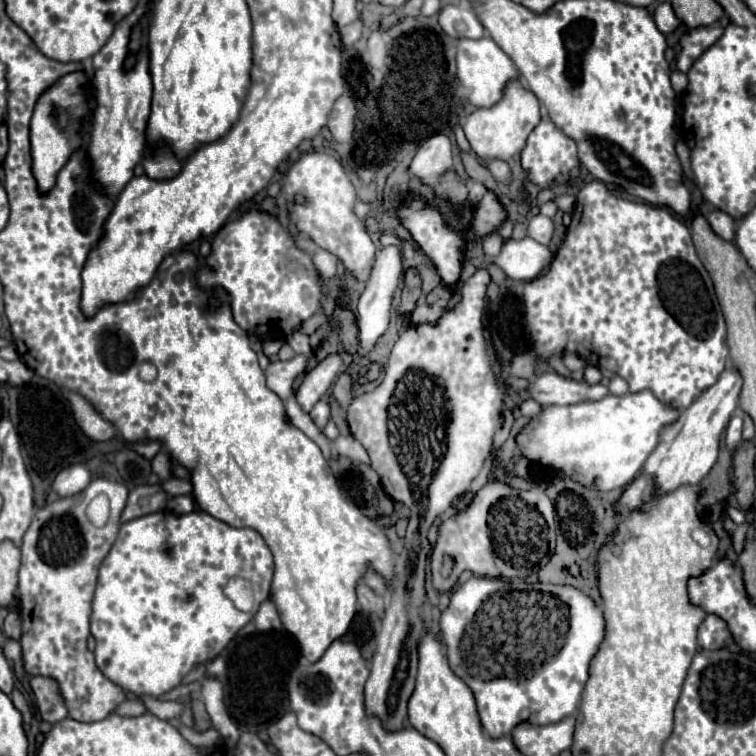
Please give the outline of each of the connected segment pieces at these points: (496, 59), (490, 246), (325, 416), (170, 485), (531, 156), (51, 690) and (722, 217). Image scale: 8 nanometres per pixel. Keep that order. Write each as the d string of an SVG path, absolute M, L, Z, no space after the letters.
M489 36L479 38L479 40L469 40L461 38L457 46L457 78L461 84L469 90L469 100L471 104L479 108L491 108L503 98L503 90L507 82L515 80L519 76L513 60L497 46L497 42Z
M491 232L491 234L487 234L487 236L481 240L481 244L483 244L483 252L485 252L485 254L497 256L499 250L501 250L503 240L501 240L501 236L499 236L497 232Z
M319 400L309 414L311 414L317 428L325 428L325 424L329 422L329 404L325 400Z
M169 478L161 486L169 496L181 496L181 494L191 494L193 492L191 482L183 480L183 478Z
M543 114L541 122L533 128L521 150L521 168L529 184L537 184L541 188L547 188L551 184L567 184L579 176L577 144L573 138L565 136L563 130L559 130L547 114Z
M35 676L35 678L29 678L29 684L35 692L37 706L39 706L41 718L45 722L53 724L53 722L59 722L59 720L67 718L67 708L63 704L63 698L59 694L59 686L57 686L55 680Z
M713 210L713 212L709 212L707 222L719 238L723 238L727 242L733 242L733 238L735 238L735 220L731 220L731 216L727 216L721 210Z

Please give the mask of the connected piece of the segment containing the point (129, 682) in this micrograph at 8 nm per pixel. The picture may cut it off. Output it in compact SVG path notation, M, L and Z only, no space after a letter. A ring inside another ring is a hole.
M169 510L125 522L99 568L93 598L91 634L97 642L97 668L133 694L161 696L171 692L197 664L219 656L235 634L251 622L261 602L269 598L272 578L273 556L253 528L227 526L207 512L175 516ZM233 576L243 576L253 582L253 610L249 614L237 610L223 594L223 586Z

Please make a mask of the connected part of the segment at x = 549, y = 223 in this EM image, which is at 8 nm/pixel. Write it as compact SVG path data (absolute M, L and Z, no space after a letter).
M539 214L539 216L533 216L533 218L529 220L527 230L529 230L529 236L531 236L533 240L537 240L539 244L549 244L551 238L553 238L555 226L553 226L553 220L551 220L551 218Z

